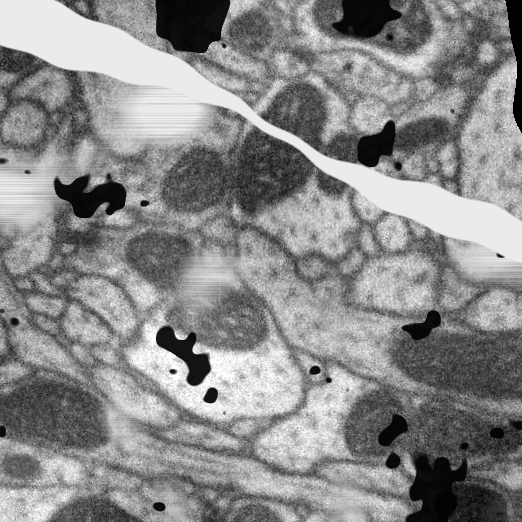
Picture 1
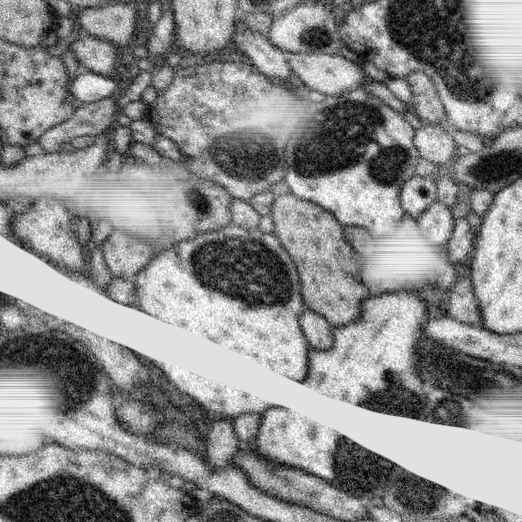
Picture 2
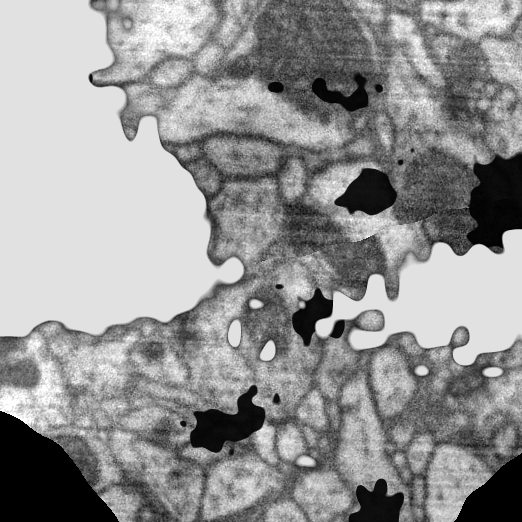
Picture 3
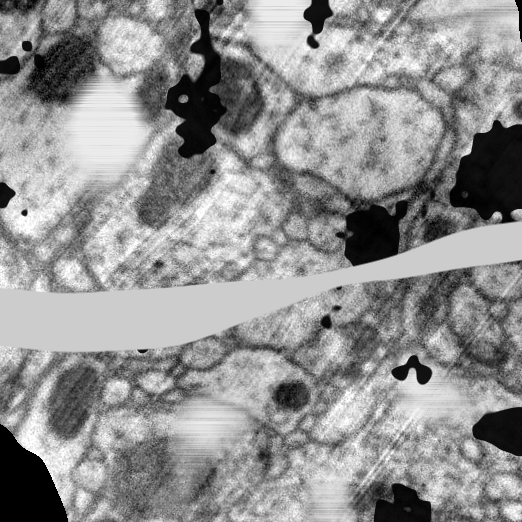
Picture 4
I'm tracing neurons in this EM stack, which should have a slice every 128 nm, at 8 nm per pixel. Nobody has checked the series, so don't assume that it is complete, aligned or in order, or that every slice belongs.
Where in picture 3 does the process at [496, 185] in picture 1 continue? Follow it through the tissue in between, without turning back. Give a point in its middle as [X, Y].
[120, 35]

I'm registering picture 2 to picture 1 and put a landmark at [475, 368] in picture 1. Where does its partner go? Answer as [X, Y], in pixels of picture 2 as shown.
[484, 385]

